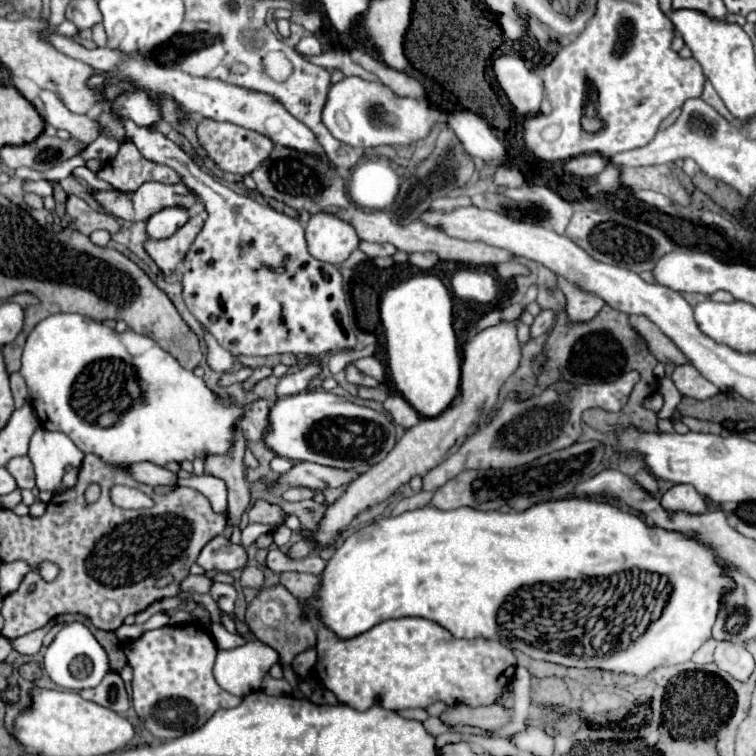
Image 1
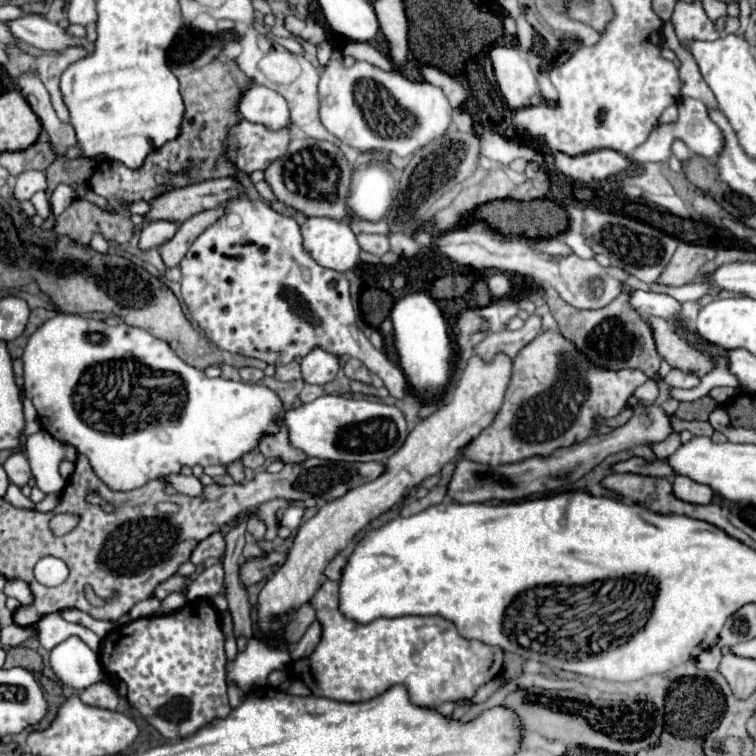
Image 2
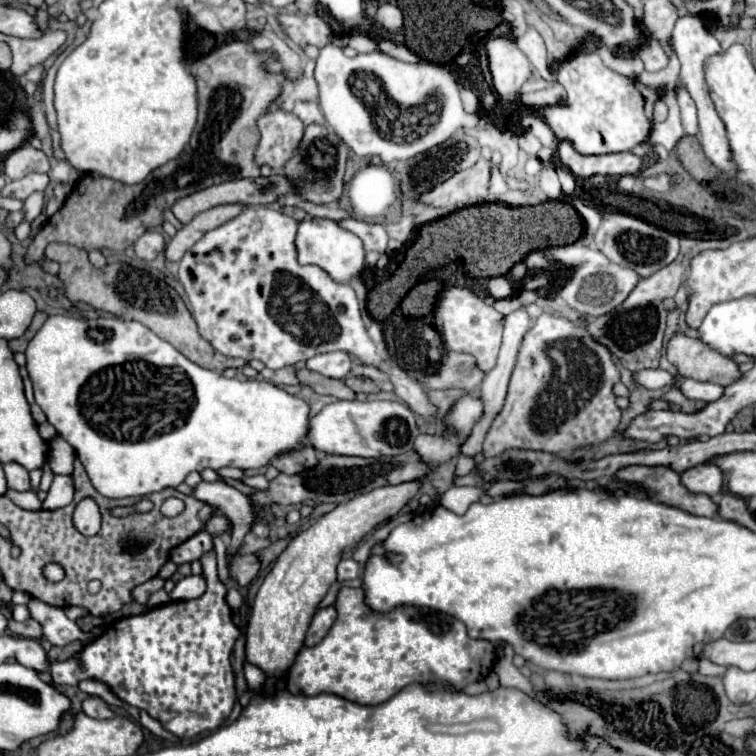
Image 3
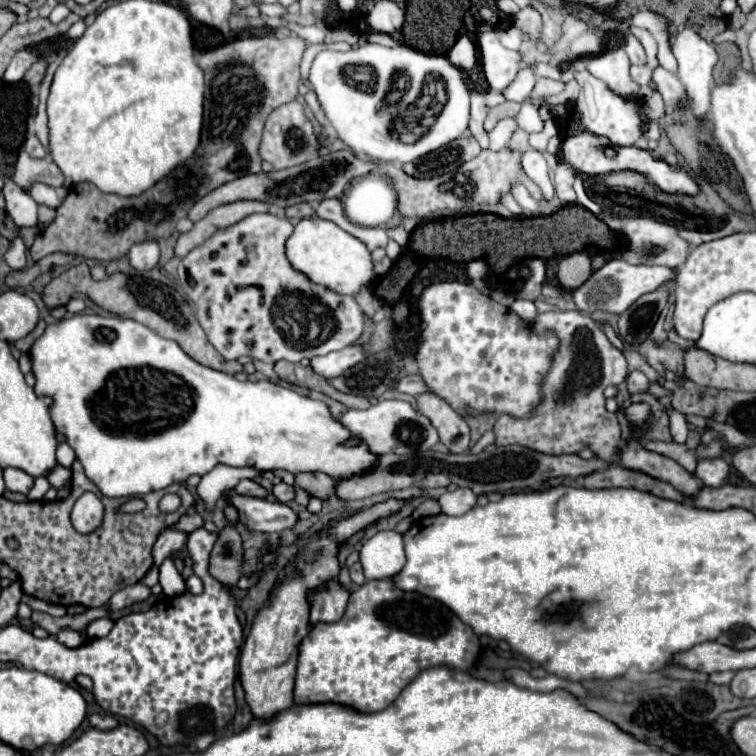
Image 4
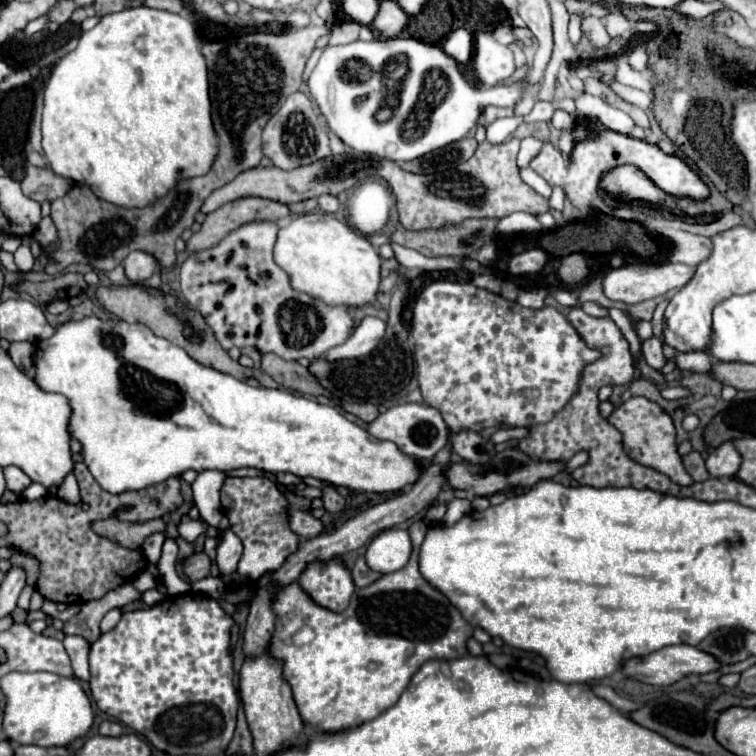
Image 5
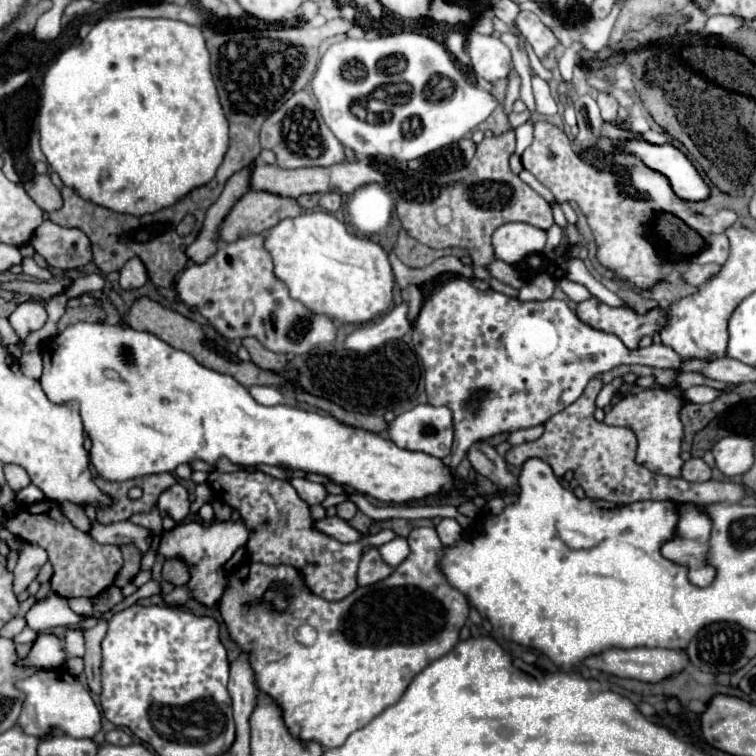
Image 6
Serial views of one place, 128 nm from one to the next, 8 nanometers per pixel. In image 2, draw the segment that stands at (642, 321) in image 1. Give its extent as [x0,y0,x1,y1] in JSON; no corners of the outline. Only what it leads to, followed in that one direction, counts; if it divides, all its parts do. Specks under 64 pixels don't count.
[644,316,712,378]

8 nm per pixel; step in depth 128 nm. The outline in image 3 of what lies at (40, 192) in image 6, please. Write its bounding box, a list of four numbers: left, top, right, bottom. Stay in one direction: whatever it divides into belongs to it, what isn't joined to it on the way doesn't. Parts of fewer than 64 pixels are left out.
[4,142,50,180]

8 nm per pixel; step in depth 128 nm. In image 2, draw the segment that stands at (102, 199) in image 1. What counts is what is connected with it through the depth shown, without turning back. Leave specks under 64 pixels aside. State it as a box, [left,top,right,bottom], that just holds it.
[144,178,242,224]

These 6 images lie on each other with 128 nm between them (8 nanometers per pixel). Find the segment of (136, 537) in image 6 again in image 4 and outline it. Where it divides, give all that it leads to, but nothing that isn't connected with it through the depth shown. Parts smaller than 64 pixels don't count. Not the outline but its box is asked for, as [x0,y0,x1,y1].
[46,466,188,566]

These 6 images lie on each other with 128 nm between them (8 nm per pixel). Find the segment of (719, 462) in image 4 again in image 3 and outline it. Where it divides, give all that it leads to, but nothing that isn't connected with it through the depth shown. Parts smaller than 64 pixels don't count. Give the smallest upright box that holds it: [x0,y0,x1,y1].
[680,464,724,496]

